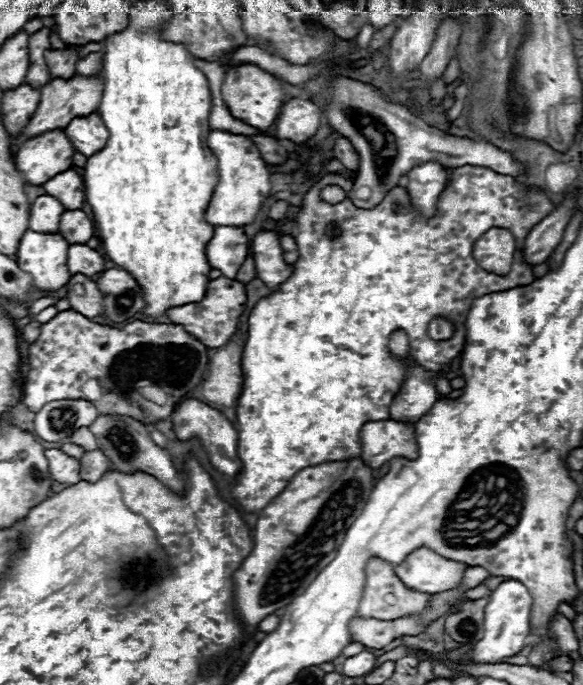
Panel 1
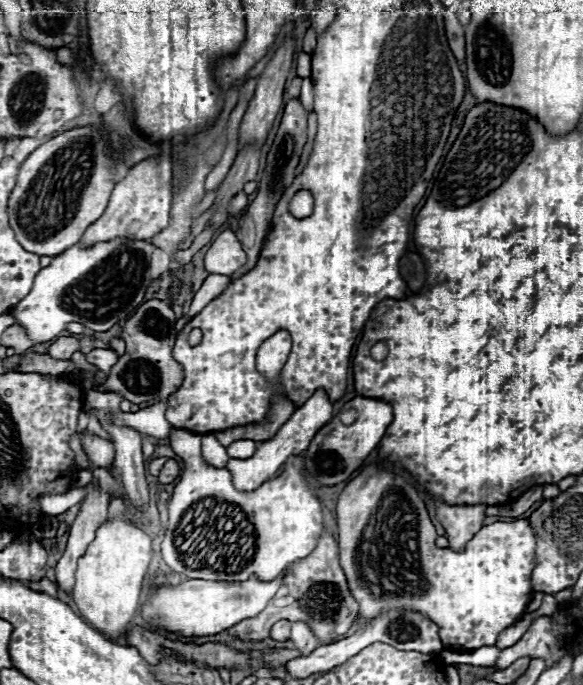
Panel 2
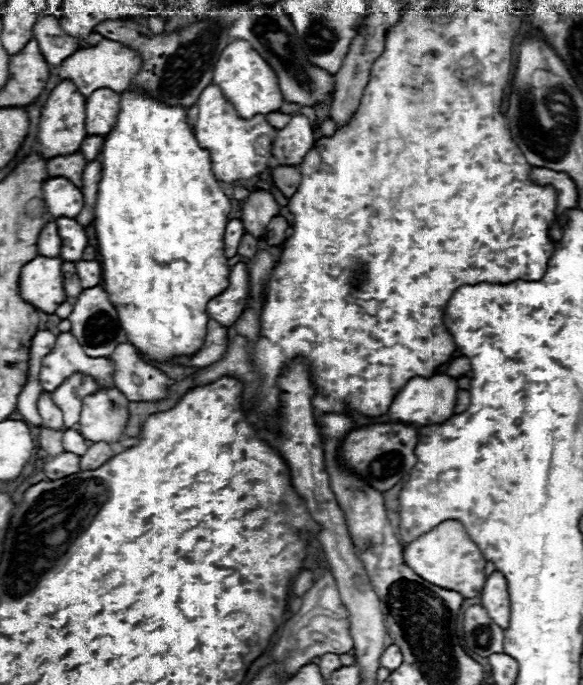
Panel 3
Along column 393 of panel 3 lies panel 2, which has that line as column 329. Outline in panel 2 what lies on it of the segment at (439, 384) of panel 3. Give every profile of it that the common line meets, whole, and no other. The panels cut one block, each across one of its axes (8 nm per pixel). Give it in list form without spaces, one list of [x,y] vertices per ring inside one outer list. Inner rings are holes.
[[[318,390],[306,404],[302,404],[300,408],[296,408],[296,412],[294,412],[294,414],[290,416],[290,420],[276,432],[274,438],[264,440],[264,442],[258,444],[258,448],[256,448],[256,452],[254,452],[252,458],[244,458],[244,460],[240,460],[240,458],[230,458],[230,460],[228,460],[226,468],[228,468],[230,474],[232,474],[232,484],[236,486],[236,490],[252,492],[254,488],[258,488],[260,484],[264,484],[266,480],[270,480],[290,456],[298,456],[298,454],[302,454],[302,452],[308,448],[308,444],[310,444],[310,440],[314,438],[314,434],[316,434],[330,418],[332,418],[332,404],[330,404],[328,396],[326,396],[322,390]]]

